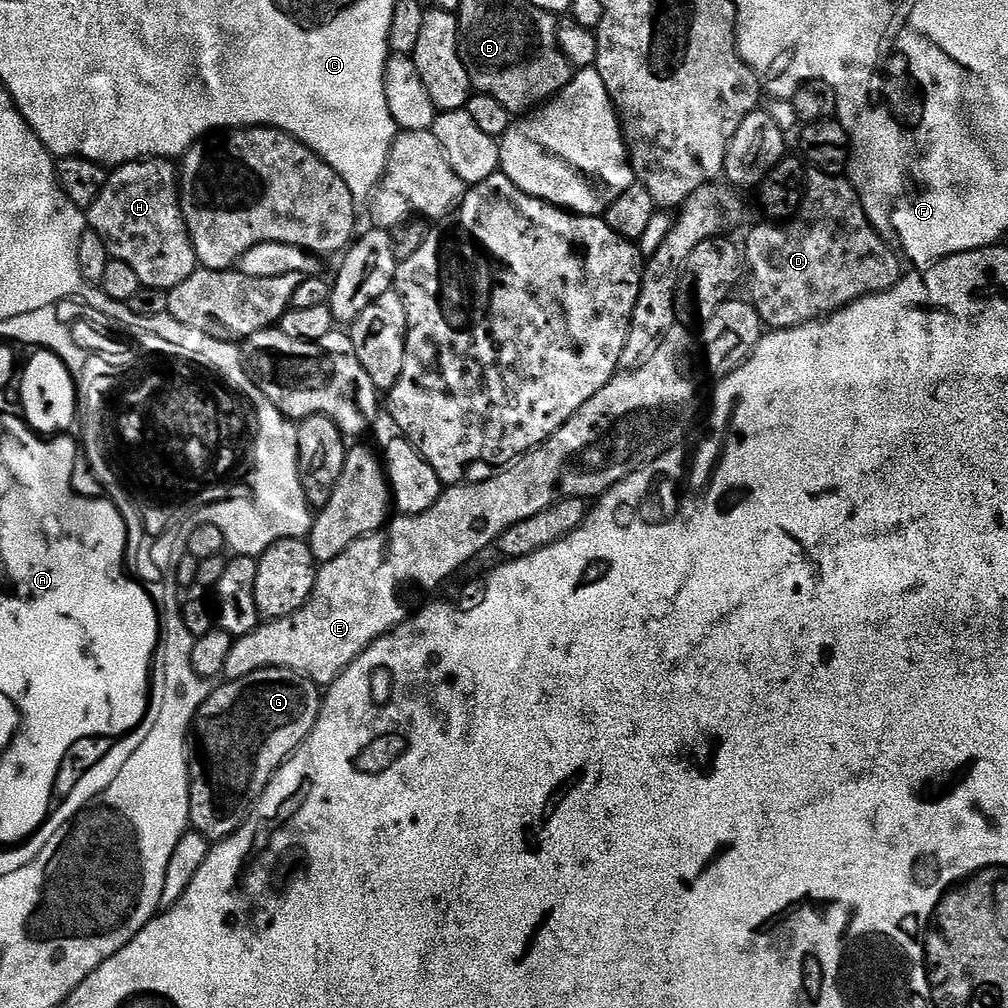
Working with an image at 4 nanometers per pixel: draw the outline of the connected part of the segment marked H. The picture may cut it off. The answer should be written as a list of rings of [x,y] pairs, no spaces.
[[[145,158],[113,167],[102,194],[86,210],[86,224],[106,242],[109,257],[126,262],[145,288],[171,290],[198,270],[180,209],[178,168],[171,159]]]

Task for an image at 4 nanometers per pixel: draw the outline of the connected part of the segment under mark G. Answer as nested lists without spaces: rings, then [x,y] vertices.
[[[260,668],[254,674],[246,674],[246,678],[228,680],[221,688],[213,687],[209,691],[204,705],[200,707],[200,715],[192,719],[190,733],[190,747],[188,750],[188,785],[190,786],[190,824],[195,831],[201,832],[209,842],[225,840],[227,836],[235,832],[248,820],[252,808],[266,790],[266,786],[272,780],[274,773],[290,759],[299,748],[304,745],[304,739],[312,733],[314,726],[320,717],[320,705],[322,692],[313,680],[308,680],[302,674],[291,672],[289,668]]]

